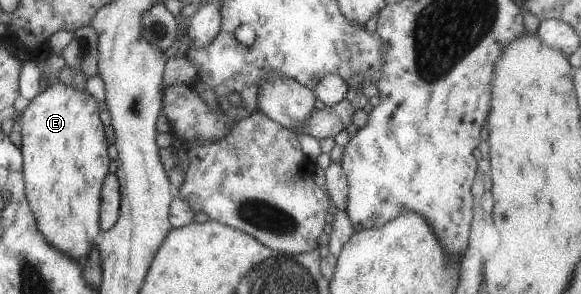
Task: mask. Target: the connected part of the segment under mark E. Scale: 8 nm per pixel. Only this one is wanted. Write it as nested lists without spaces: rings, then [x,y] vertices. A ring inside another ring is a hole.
[[[54,83],[48,86],[43,92],[37,94],[30,100],[26,110],[22,112],[21,115],[21,125],[22,125],[22,156],[23,156],[23,176],[25,180],[25,190],[26,196],[28,198],[30,208],[34,212],[36,218],[36,224],[38,224],[38,230],[42,232],[42,236],[46,238],[46,242],[50,246],[54,246],[58,252],[66,254],[68,258],[74,258],[74,260],[79,260],[82,262],[86,256],[89,254],[91,249],[96,245],[96,241],[100,236],[100,188],[102,188],[104,178],[109,173],[110,166],[110,156],[108,156],[108,144],[106,138],[106,132],[104,127],[106,127],[107,120],[105,114],[98,111],[98,101],[95,100],[94,96],[83,90],[80,92],[77,88],[70,87],[64,83]]]

